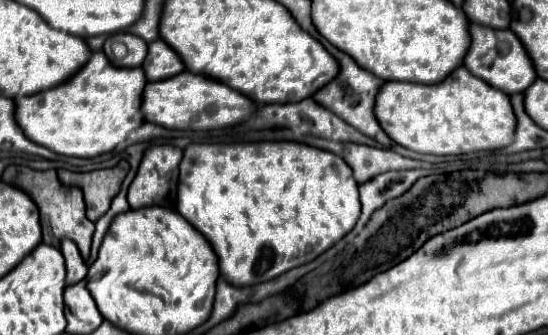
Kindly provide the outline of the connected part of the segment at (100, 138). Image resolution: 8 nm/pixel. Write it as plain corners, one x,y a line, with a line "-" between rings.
95,51
89,55
87,63
75,73
71,79
61,83
59,87
45,89
41,93
29,95
29,97
17,97
17,125
25,129
27,137
33,137
37,145
45,145
47,149
53,149
59,155
67,157
97,157
101,153
113,151
119,143
127,139
127,135
137,129
143,123
141,115
141,95
147,79
141,67
135,69
119,69
113,67
103,51

